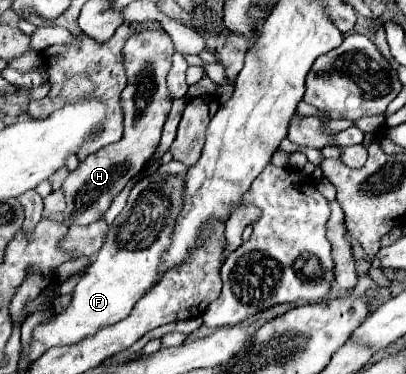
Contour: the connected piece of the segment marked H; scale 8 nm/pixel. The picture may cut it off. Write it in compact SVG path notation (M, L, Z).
M149 24L147 30L133 34L123 48L123 62L127 70L127 86L121 94L123 112L125 112L125 132L123 138L115 144L103 146L95 154L89 154L75 172L67 176L63 182L63 192L67 198L65 216L71 224L87 226L97 222L103 212L109 208L113 196L117 196L125 184L137 176L143 164L153 156L159 146L163 124L169 116L173 98L167 90L167 72L171 70L171 56L175 48L169 34L155 24Z

